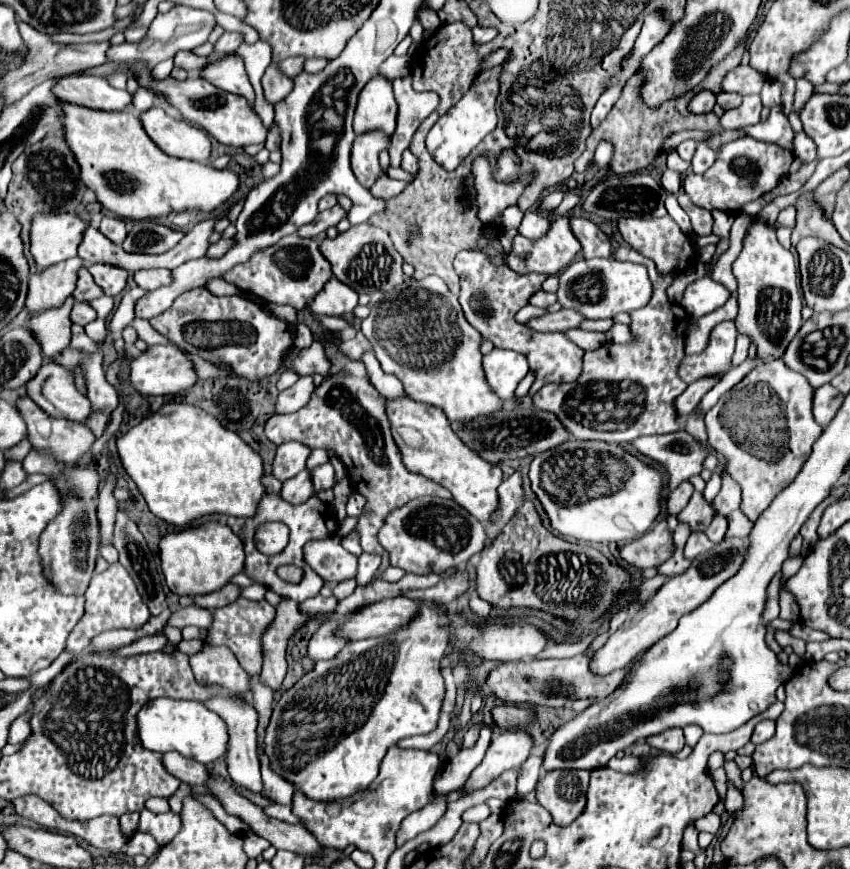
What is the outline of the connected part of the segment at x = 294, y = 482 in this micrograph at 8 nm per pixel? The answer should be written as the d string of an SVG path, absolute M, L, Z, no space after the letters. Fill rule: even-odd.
M304 469L304 473L298 473L296 477L288 479L280 491L284 501L292 501L292 505L300 505L300 501L308 501L308 497L312 497L312 493L314 493L314 489L310 483L308 469Z

